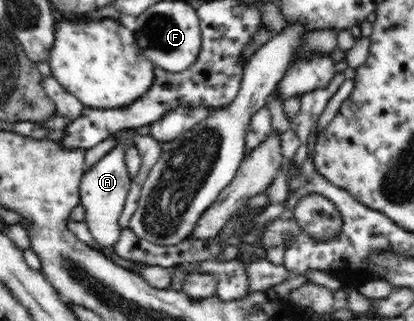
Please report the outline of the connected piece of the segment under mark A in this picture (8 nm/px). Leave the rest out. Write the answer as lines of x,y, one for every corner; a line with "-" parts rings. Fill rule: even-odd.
124,129
117,134
119,136
117,145
91,168
86,168
79,186
80,202
85,209
84,221
95,242
103,247
99,252
108,260
113,260
117,256
112,247
119,240
121,230
118,220
131,184
131,174
126,167
125,152
128,146
134,145
136,137
135,129

